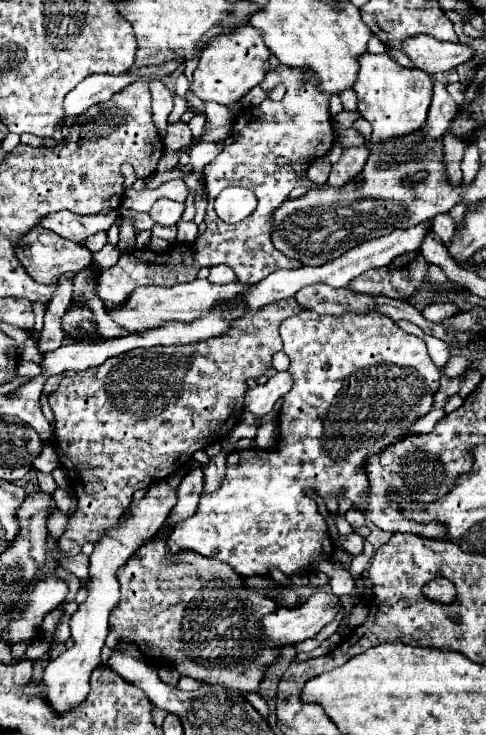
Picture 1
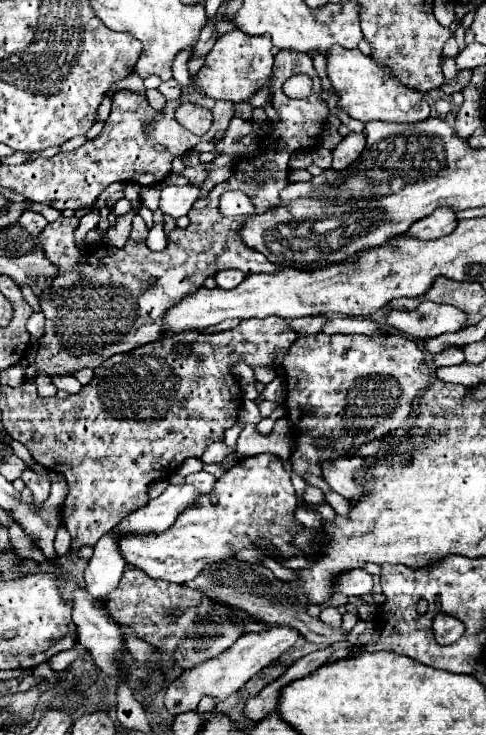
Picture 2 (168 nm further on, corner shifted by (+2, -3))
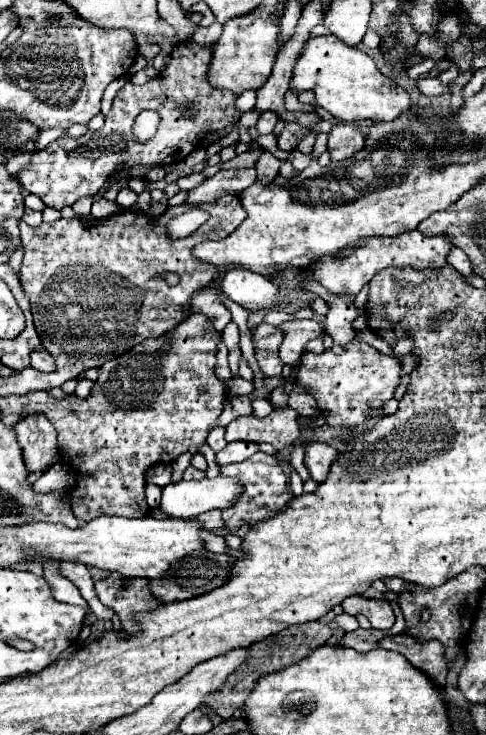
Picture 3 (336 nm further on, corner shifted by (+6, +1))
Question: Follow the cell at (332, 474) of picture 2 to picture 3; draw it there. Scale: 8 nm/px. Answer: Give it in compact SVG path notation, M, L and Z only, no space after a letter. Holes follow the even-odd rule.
M303 442L303 446L305 446L305 466L309 468L311 478L323 482L329 474L333 458L337 456L337 450L323 442Z

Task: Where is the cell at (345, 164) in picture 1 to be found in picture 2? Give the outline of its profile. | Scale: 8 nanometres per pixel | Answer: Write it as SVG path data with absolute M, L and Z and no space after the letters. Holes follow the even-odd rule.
M351 132L349 136L345 136L333 150L333 170L337 172L345 170L349 164L353 164L353 160L357 160L357 156L361 156L363 148L365 148L365 134Z

